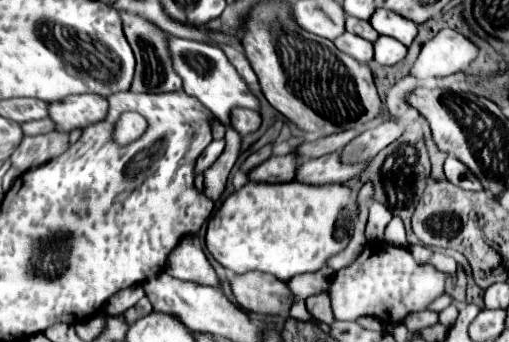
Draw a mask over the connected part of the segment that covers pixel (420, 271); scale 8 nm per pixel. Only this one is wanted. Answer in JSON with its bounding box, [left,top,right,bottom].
[328,243,446,323]

